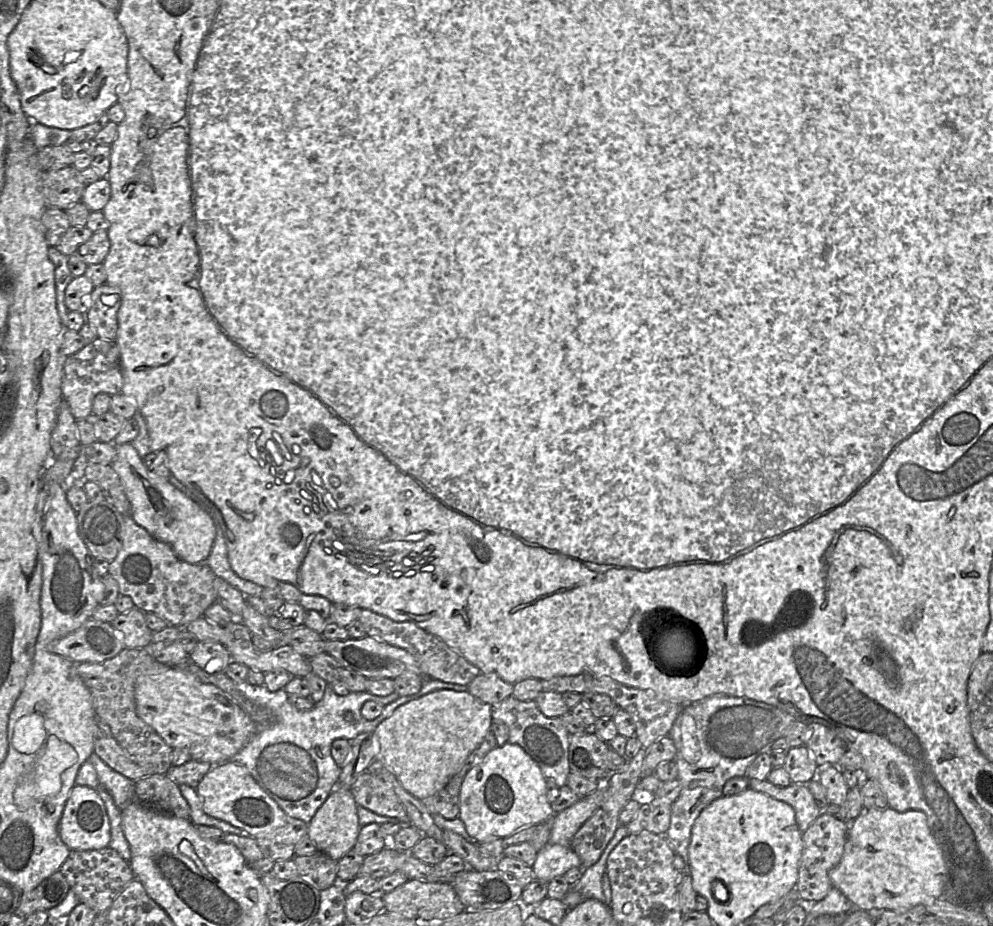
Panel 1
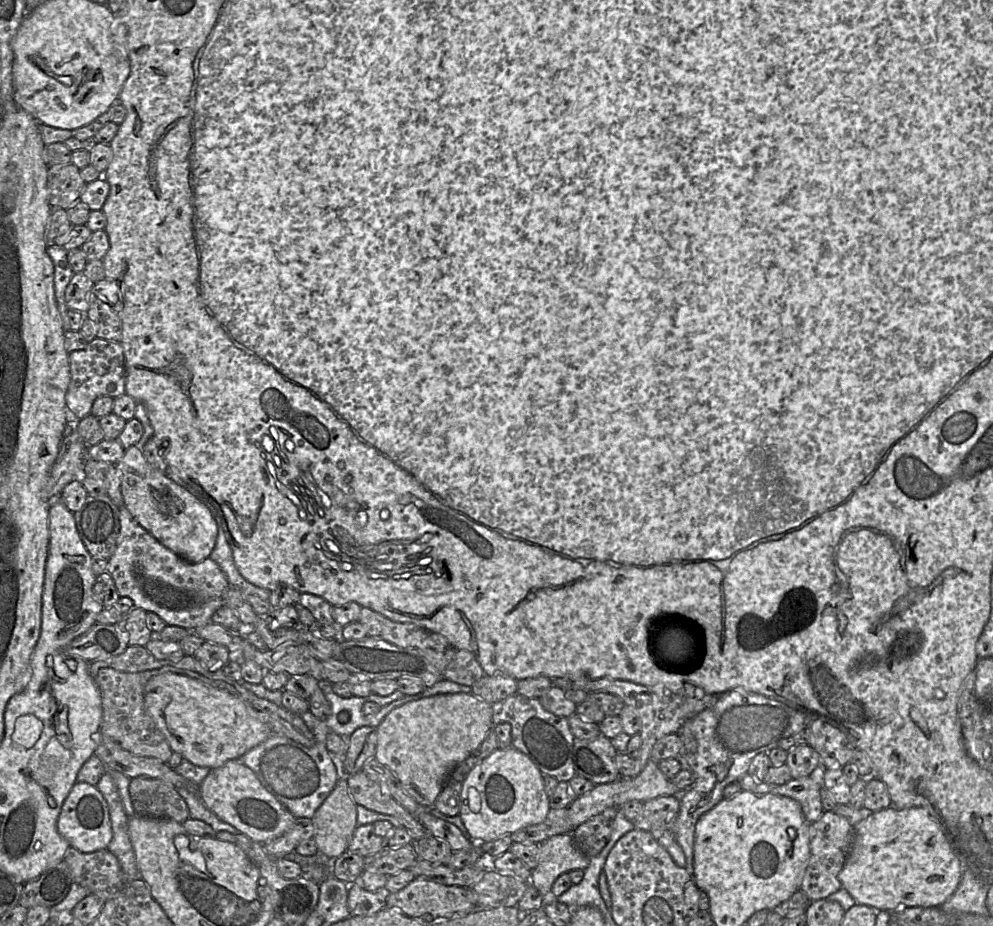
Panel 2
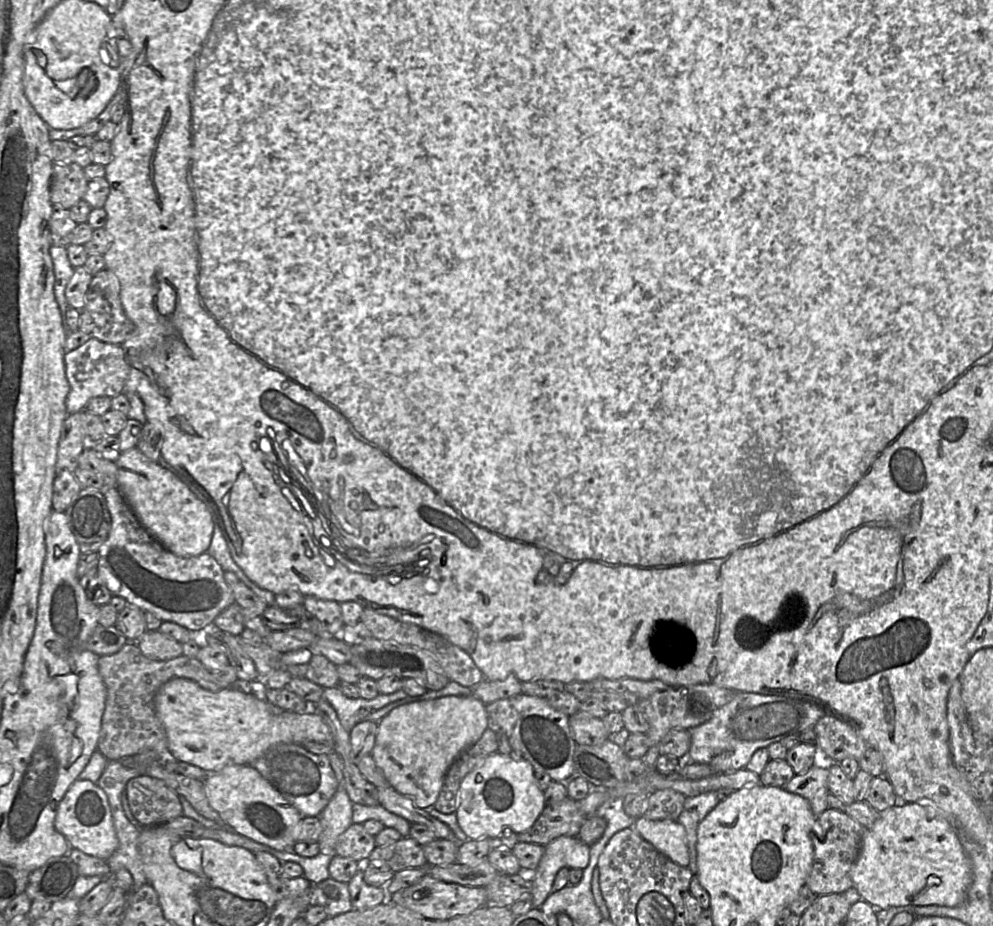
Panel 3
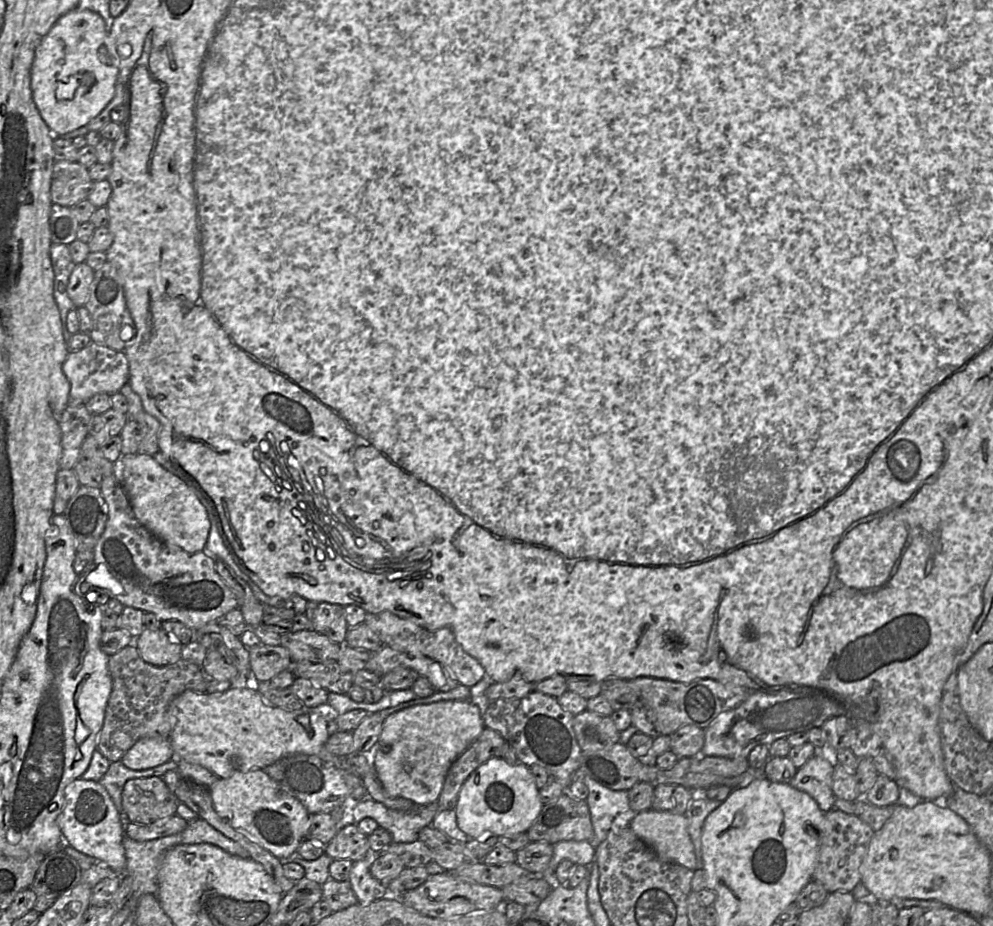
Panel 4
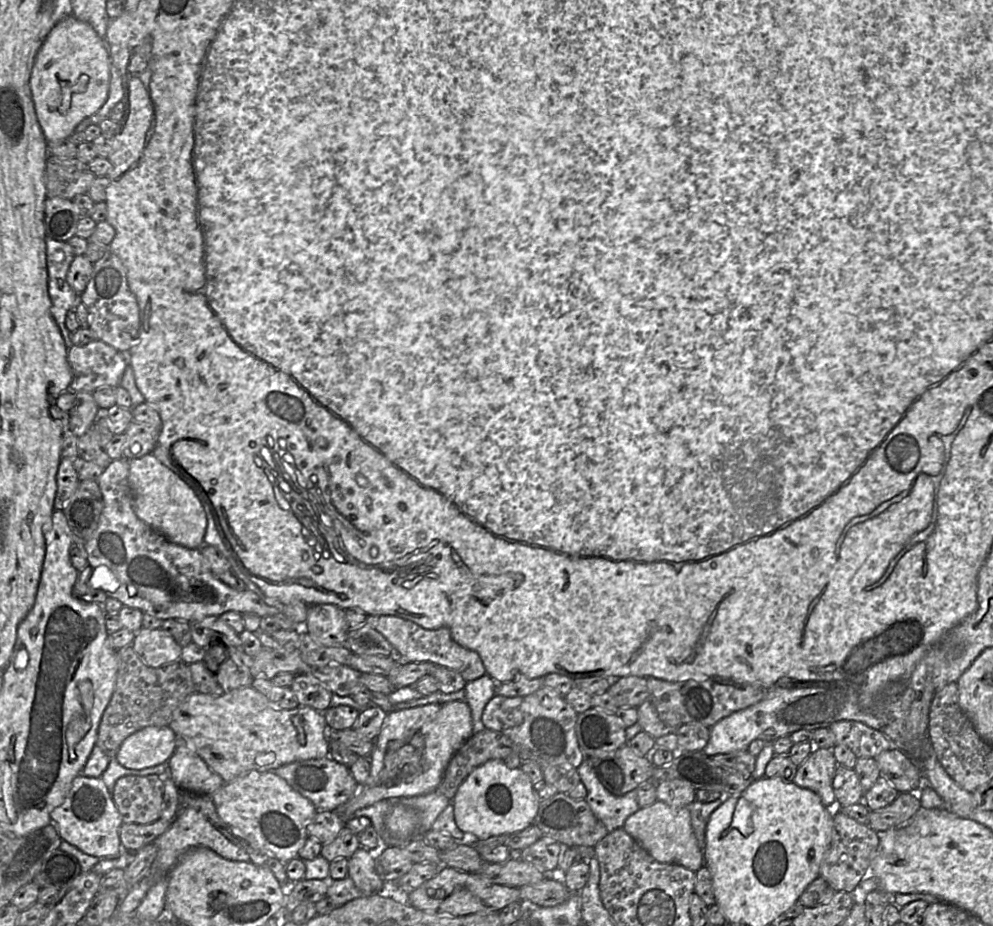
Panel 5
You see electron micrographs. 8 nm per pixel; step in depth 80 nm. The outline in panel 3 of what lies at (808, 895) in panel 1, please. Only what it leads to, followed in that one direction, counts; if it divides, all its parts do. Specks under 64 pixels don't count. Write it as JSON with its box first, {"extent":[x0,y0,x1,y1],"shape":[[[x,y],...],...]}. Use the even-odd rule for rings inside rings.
{"extent":[806,808,866,896],"shape":[[[827,808],[814,824],[813,862],[806,886],[817,896],[844,893],[853,887],[850,871],[856,862],[866,829],[843,811]]]}

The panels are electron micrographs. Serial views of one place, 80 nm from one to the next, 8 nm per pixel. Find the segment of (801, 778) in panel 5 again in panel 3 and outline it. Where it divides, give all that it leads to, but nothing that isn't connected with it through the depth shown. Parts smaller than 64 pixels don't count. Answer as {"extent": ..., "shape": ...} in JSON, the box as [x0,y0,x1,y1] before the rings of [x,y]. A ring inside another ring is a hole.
{"extent":[783,765,828,817],"shape":[[[813,765],[803,774],[794,774],[783,788],[805,798],[809,802],[813,814],[818,817],[828,808],[828,773],[828,769]]]}

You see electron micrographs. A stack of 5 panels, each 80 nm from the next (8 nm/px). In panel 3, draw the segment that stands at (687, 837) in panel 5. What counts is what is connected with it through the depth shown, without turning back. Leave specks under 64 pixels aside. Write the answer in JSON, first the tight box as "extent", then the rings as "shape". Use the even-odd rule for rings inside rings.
{"extent":[633,816,688,867],"shape":[[[641,816],[635,820],[633,828],[644,840],[674,863],[682,867],[688,866],[686,832],[677,820],[649,820]]]}

